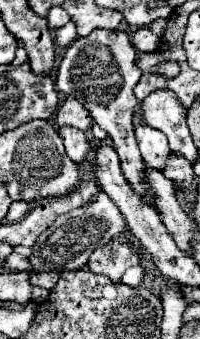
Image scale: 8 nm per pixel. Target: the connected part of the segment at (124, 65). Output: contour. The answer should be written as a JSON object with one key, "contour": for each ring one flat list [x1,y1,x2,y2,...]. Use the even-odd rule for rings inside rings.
{"contour":[[95,30,85,38,75,38,73,44,67,48,59,70,57,70,57,90,65,96,73,96,77,102,83,104,85,110,93,116,95,124,105,130,115,144,115,150,121,160,121,170,133,190,141,196,149,192,143,170,145,162,139,154,139,146,133,134,133,110,137,106,137,96,133,94,135,84,141,78,141,70,137,68,135,46,127,40,125,32,119,30]]}

